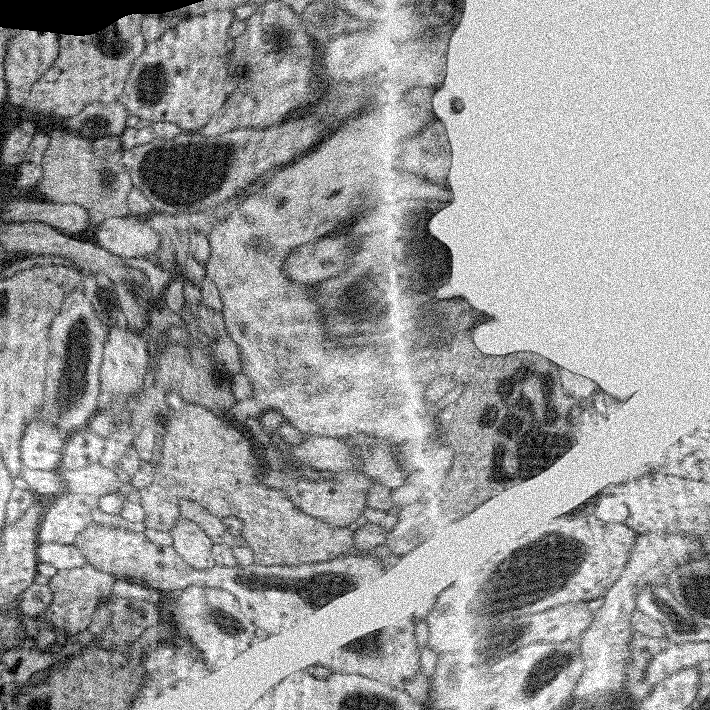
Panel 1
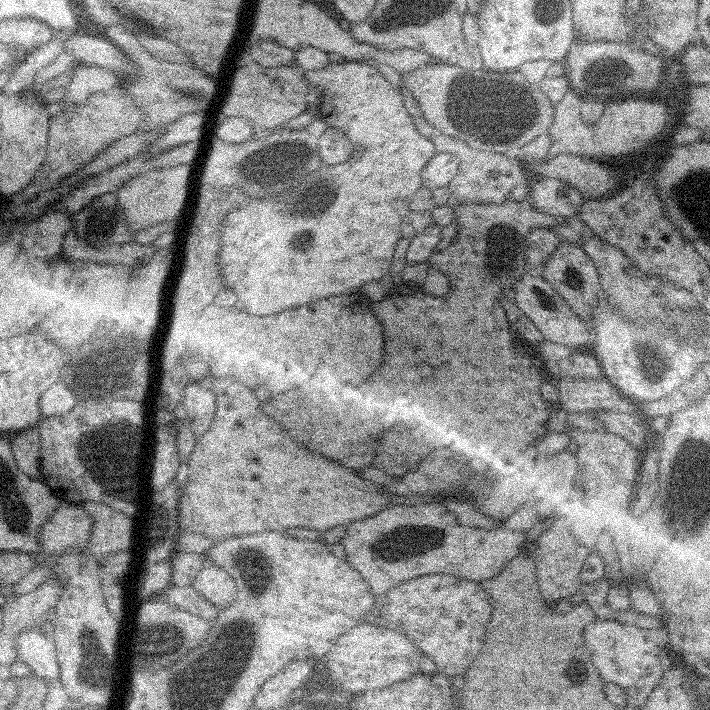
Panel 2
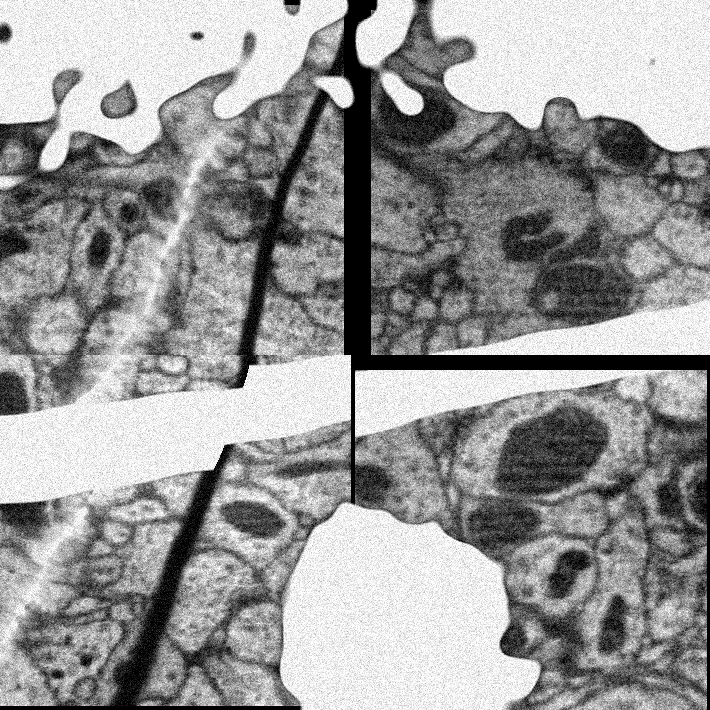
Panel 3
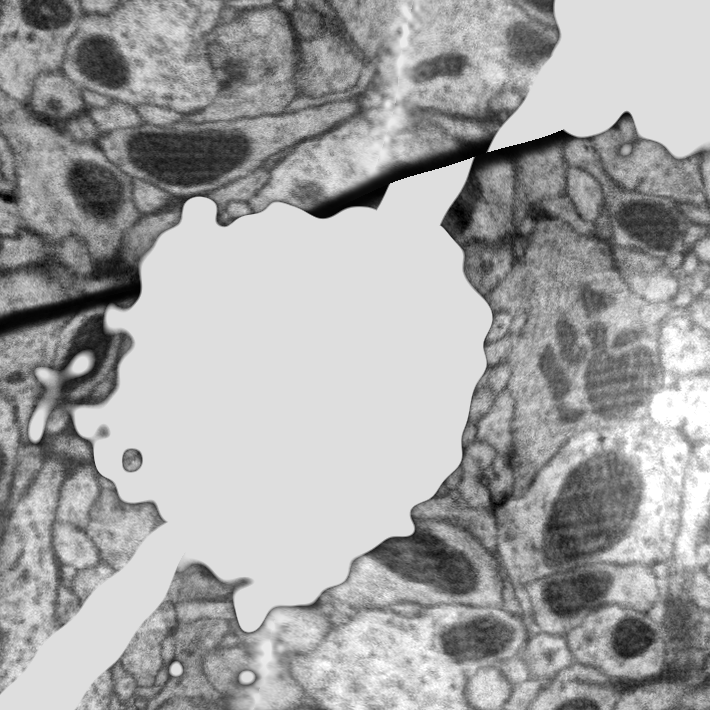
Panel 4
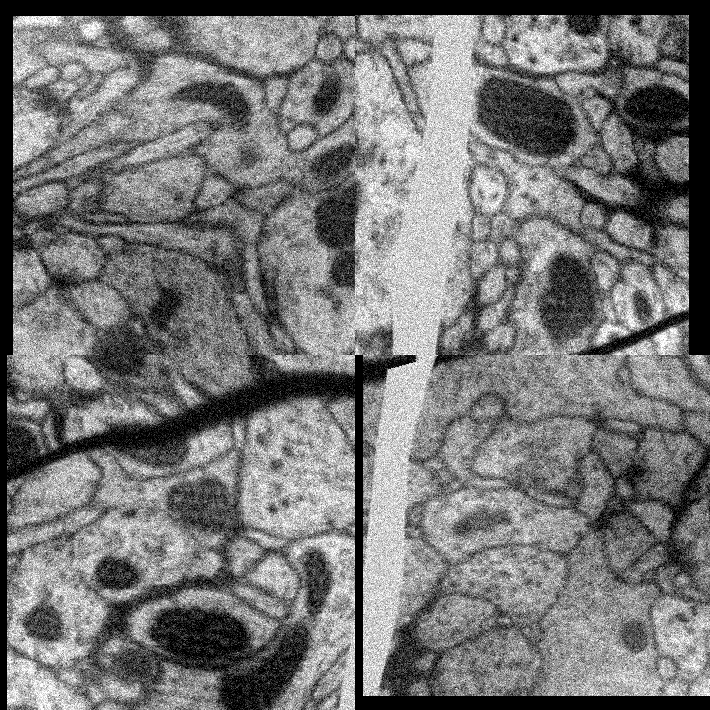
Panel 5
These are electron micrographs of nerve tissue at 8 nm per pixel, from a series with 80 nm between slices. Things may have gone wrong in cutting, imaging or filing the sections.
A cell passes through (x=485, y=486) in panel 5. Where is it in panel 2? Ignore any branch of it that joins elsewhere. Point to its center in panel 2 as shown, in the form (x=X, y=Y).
(x=400, y=450)

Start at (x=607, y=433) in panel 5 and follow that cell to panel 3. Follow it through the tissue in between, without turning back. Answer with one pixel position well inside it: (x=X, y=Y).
(x=150, y=382)

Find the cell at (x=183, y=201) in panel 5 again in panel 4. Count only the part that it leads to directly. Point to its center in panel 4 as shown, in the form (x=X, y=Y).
(x=583, y=189)

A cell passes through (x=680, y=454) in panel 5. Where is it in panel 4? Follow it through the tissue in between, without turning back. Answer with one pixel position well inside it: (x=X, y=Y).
(x=77, y=495)

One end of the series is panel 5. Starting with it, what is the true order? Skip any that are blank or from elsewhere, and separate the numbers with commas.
5, 2, 3, 1, 4

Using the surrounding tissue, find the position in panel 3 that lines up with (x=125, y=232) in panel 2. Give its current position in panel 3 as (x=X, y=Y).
(x=600, y=155)

